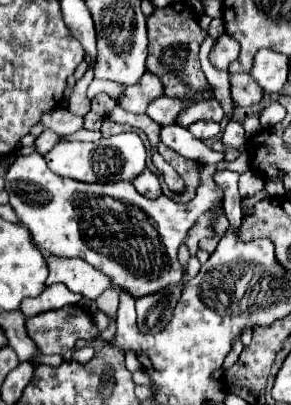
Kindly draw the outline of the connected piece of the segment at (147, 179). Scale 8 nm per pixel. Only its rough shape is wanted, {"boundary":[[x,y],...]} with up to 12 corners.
{"boundary":[[144,169],[132,185],[148,199],[162,195],[158,175]]}

